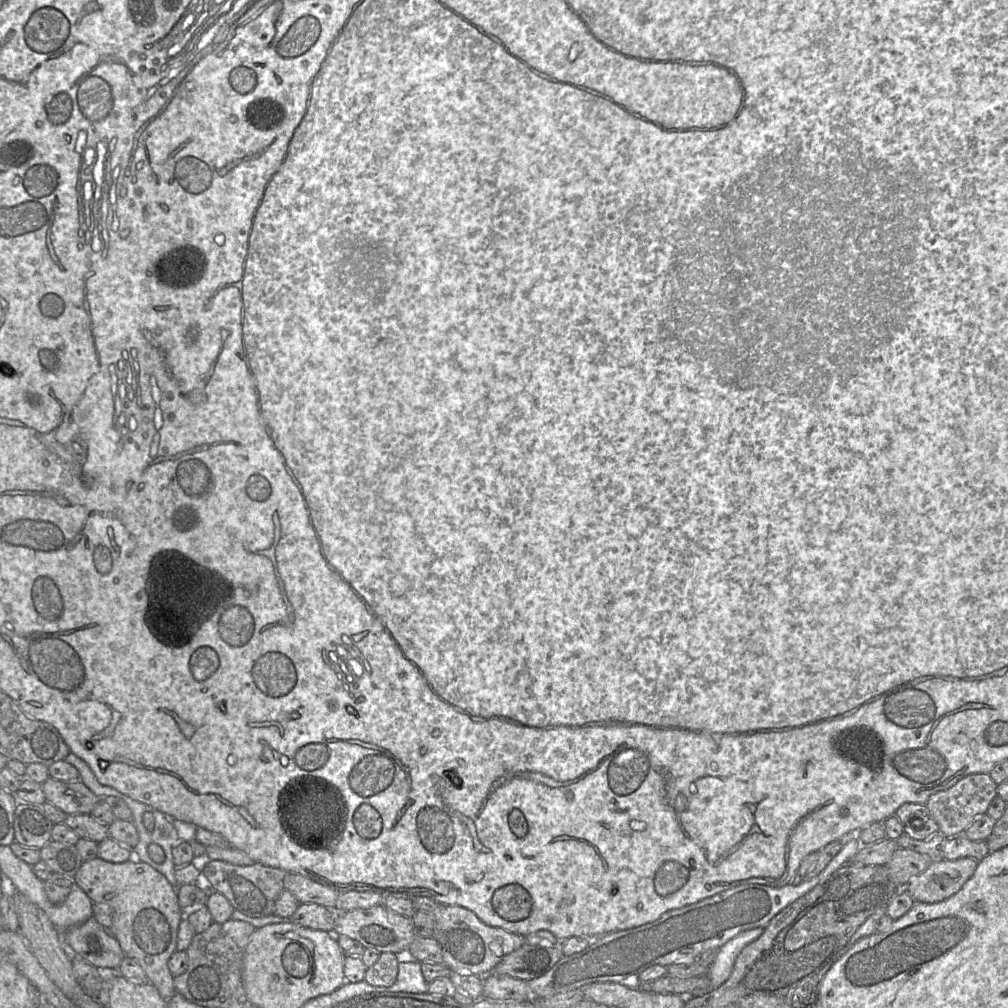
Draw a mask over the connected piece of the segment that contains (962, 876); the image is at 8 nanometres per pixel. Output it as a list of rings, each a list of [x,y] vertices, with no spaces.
[[[969,857],[957,860],[934,859],[924,872],[908,882],[906,890],[914,902],[942,902],[960,891],[973,876],[978,862]]]

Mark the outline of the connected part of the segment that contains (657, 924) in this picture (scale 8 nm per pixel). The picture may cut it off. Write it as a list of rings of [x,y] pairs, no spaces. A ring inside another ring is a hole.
[[[847,837],[841,850],[825,869],[799,885],[740,885],[695,904],[671,910],[654,922],[601,936],[585,950],[570,956],[564,955],[545,974],[526,982],[535,999],[545,999],[592,983],[637,983],[639,975],[651,966],[669,967],[678,962],[694,962],[703,952],[717,950],[706,974],[710,990],[715,990],[730,977],[740,952],[764,933],[774,916],[847,864],[861,845],[857,837]]]

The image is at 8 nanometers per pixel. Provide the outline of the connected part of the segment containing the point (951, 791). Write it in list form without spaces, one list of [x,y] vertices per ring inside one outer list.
[[[975,773],[958,780],[946,790],[932,794],[925,805],[930,817],[938,824],[939,832],[948,838],[963,833],[978,816],[986,813],[996,795],[997,784],[989,773]]]

